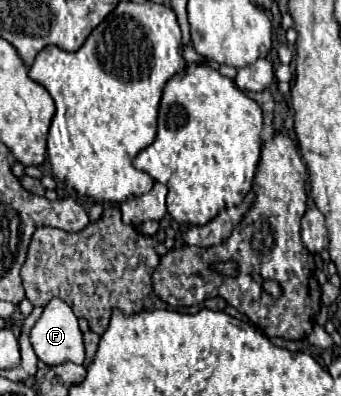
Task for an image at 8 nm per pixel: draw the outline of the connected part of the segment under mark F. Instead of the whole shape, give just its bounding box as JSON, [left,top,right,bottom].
[30,298,84,366]

